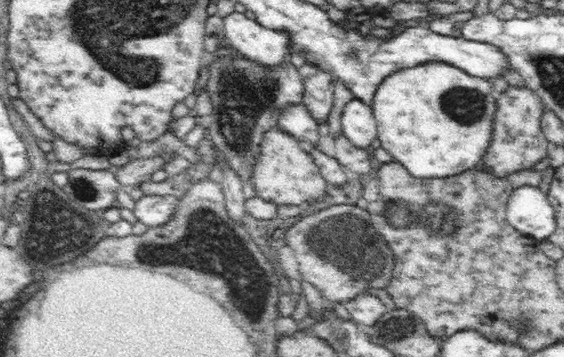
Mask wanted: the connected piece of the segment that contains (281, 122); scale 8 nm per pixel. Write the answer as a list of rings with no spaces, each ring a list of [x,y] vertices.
[[[288,103],[280,107],[280,113],[276,115],[276,127],[293,135],[300,143],[309,141],[317,146],[322,136],[318,130],[319,125],[303,103]]]

